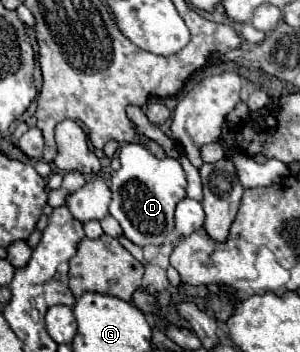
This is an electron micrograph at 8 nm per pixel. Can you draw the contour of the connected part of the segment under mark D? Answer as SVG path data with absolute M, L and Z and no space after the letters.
M123 143L119 149L121 169L111 175L111 191L113 201L109 205L109 215L113 215L131 243L139 247L147 245L163 245L165 239L173 233L175 221L175 205L185 199L185 173L177 159L173 157L155 157L147 147L139 143Z

